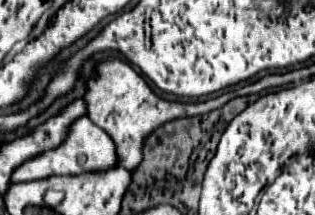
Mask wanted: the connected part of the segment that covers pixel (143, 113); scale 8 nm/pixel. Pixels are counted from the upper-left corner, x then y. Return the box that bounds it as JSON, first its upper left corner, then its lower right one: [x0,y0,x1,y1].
[84,58,287,168]

